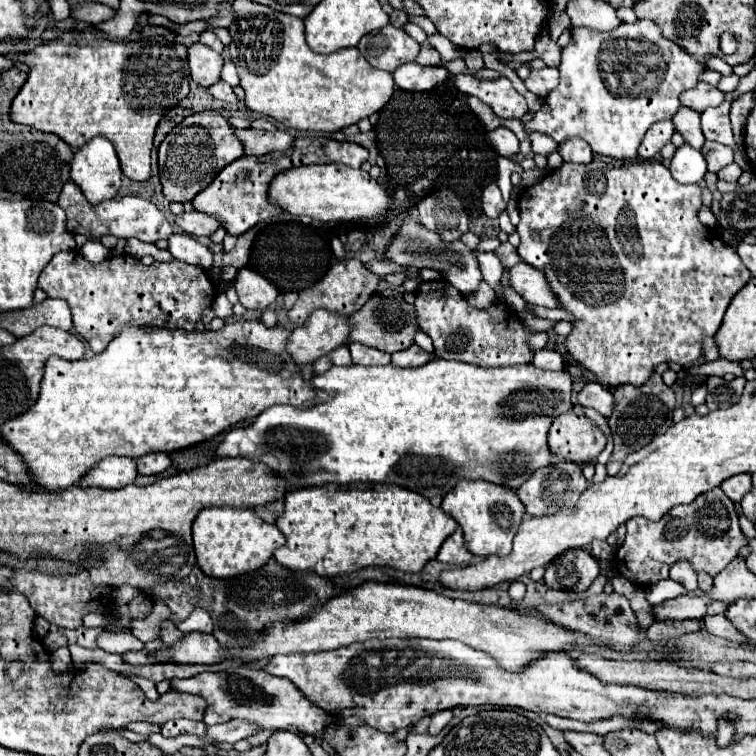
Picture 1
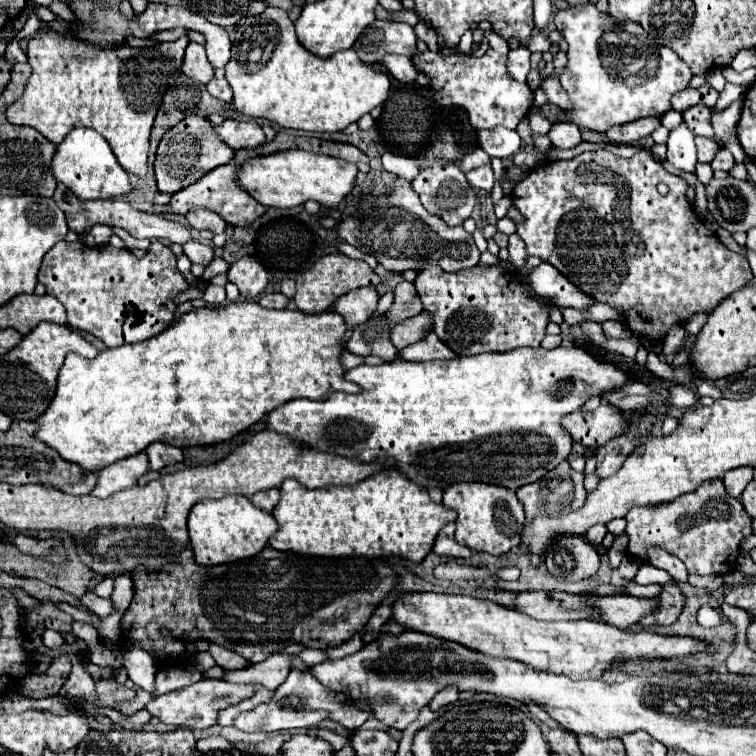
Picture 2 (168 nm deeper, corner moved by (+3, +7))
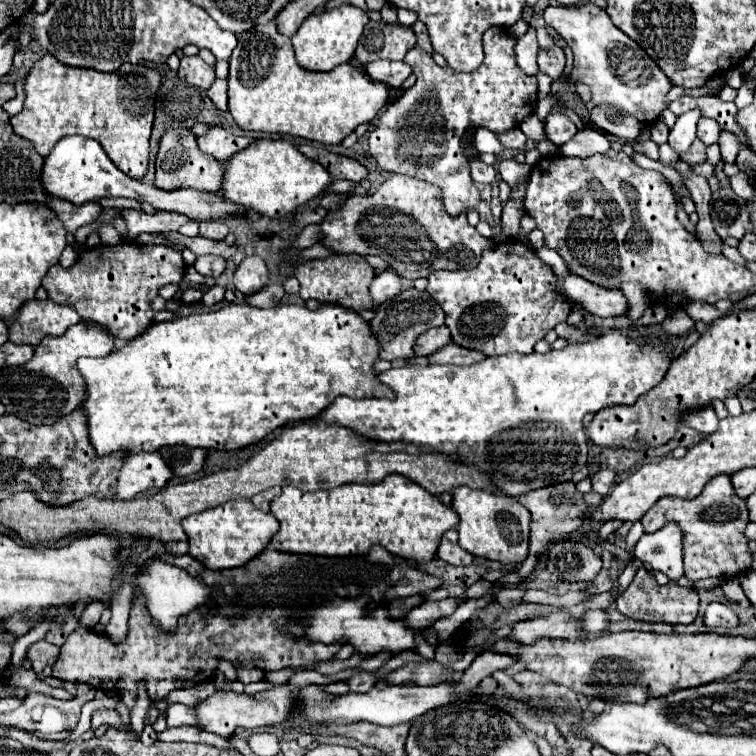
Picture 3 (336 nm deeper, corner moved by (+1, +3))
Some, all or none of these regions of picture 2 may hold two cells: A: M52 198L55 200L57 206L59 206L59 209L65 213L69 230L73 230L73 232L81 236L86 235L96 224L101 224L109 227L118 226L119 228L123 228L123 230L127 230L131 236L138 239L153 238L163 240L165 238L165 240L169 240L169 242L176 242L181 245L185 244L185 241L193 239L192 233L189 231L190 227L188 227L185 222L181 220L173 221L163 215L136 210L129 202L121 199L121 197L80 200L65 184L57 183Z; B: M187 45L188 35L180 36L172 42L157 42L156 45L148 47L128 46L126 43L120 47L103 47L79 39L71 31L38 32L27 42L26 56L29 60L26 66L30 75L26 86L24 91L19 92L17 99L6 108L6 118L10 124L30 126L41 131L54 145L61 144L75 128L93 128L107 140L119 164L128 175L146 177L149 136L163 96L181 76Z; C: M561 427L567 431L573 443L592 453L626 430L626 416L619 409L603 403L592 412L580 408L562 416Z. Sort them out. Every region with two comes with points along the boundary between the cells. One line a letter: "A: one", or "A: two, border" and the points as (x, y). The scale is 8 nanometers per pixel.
A: one
B: one
C: one

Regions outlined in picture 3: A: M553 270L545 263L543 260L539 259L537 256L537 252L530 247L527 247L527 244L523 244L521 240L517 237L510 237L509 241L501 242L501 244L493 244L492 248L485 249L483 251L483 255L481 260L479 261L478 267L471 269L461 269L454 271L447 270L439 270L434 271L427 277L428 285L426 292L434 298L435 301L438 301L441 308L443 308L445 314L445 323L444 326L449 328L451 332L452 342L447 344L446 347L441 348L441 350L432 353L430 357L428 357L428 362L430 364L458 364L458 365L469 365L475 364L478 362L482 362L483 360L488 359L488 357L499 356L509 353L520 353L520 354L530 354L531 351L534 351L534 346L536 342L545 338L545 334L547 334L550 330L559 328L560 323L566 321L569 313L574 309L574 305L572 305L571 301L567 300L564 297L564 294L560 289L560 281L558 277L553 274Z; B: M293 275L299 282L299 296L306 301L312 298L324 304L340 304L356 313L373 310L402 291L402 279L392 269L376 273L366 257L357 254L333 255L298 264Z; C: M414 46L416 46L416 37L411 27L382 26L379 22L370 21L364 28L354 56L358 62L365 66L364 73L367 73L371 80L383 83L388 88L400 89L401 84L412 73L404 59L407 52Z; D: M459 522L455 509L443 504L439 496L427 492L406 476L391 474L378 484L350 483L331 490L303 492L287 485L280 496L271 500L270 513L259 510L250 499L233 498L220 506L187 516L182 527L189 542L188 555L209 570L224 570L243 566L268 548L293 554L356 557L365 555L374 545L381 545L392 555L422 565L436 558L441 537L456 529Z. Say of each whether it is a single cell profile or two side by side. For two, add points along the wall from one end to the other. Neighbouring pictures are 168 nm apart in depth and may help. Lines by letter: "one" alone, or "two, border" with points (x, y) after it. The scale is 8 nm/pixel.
A: two, border (452, 341), (471, 349), (477, 349), (487, 357)
B: two, border (376, 273), (369, 287), (375, 307)
C: two, border (403, 61), (379, 58), (364, 65)
D: two, border (270, 512), (279, 522), (279, 526), (270, 539), (269, 547)

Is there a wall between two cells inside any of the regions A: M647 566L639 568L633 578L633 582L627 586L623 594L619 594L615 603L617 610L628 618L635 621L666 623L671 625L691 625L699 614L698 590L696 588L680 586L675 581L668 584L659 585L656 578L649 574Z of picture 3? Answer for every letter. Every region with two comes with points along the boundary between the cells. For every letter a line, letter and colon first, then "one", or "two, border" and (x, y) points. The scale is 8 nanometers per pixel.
A: one

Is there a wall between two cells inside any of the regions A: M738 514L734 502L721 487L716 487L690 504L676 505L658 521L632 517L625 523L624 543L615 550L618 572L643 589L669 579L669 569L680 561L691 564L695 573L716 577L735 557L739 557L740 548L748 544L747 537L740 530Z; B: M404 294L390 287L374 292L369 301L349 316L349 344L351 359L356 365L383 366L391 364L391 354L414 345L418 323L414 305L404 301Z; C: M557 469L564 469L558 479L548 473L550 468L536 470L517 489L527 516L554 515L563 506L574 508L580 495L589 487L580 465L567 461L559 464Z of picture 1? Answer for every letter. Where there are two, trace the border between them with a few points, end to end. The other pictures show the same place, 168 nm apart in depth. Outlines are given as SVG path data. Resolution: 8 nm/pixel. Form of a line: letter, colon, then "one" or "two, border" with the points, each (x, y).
A: one
B: two, border (349, 342), (362, 342), (390, 354)
C: one

